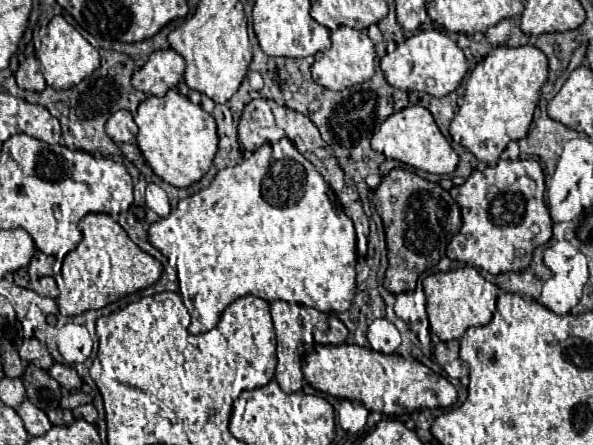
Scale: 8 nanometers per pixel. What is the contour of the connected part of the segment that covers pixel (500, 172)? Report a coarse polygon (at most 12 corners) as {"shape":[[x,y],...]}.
{"shape":[[537,160],[451,188],[451,260],[519,272],[551,238]]}

